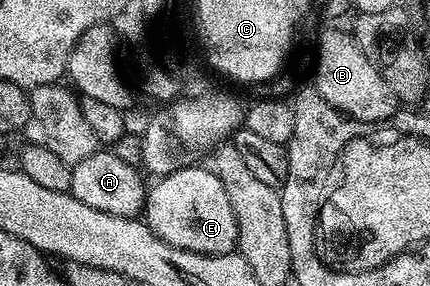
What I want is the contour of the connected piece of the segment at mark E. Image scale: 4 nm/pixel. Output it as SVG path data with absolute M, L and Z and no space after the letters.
M201 164L190 165L153 182L145 194L144 220L164 243L193 253L232 253L238 244L236 215L228 201L224 183Z

